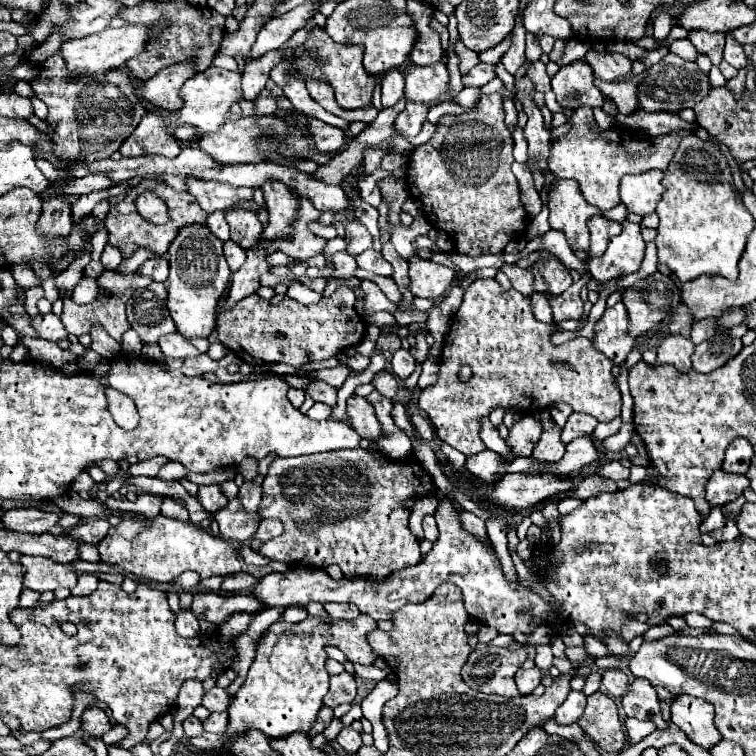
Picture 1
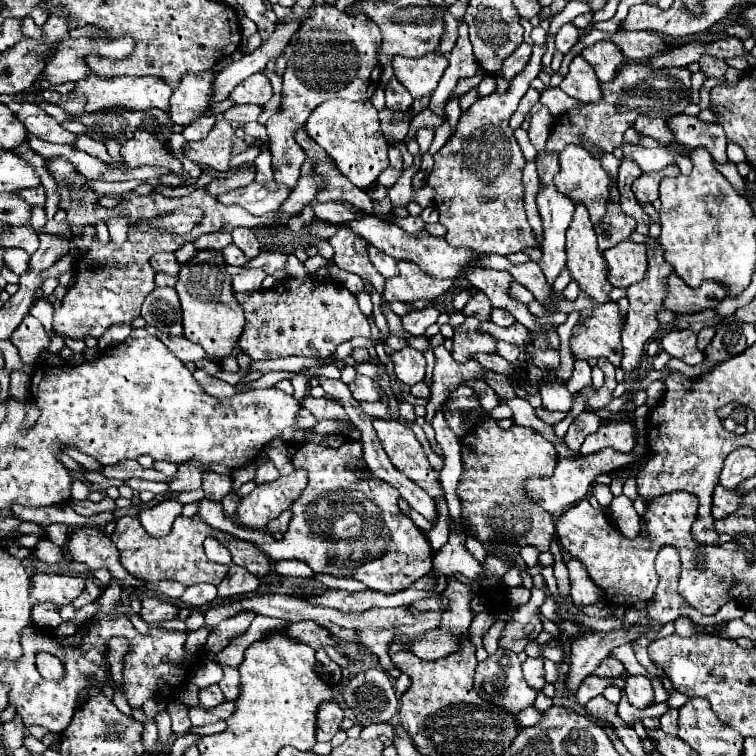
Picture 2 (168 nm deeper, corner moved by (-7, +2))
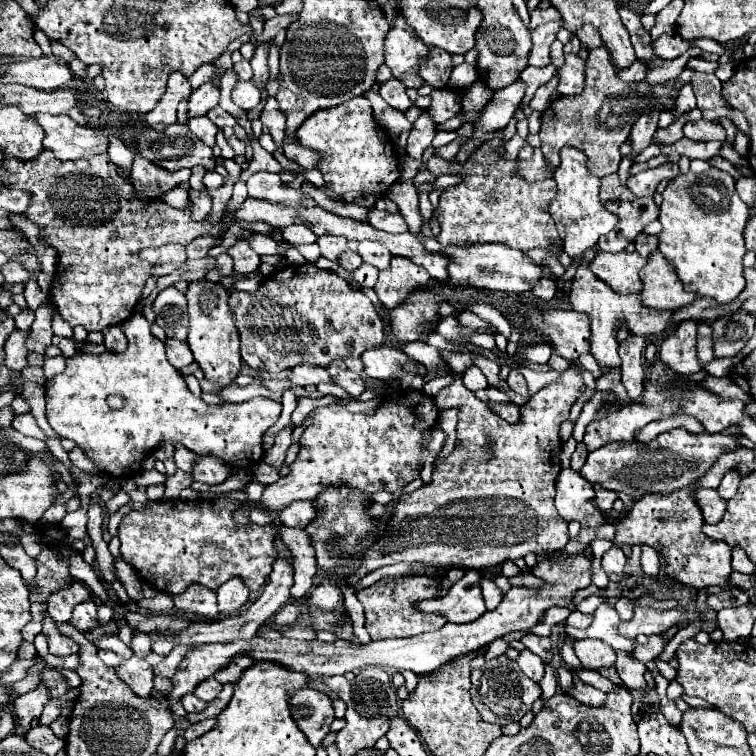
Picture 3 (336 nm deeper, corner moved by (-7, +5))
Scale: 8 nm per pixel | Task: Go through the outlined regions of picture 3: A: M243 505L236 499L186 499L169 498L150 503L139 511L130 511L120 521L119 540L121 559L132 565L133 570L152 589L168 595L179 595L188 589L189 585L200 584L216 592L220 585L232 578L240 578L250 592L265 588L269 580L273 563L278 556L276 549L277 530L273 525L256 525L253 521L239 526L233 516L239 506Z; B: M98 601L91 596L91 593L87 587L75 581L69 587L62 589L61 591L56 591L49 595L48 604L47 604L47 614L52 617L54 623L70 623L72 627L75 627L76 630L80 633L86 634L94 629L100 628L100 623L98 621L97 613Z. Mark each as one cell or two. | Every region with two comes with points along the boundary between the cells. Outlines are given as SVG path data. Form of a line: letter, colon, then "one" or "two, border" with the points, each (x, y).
A: one
B: two, border (92, 598), (79, 602), (72, 609), (69, 622)

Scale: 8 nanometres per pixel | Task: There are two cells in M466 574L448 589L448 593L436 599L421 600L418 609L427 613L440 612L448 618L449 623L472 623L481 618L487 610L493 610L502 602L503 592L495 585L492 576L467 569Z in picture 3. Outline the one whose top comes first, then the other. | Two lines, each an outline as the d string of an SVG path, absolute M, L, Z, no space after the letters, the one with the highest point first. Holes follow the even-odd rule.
M467 569L466 574L458 582L454 583L448 589L448 593L442 597L436 599L421 600L418 604L418 609L427 613L440 612L448 618L449 623L463 624L472 623L476 619L481 618L484 613L487 613L485 606L485 599L481 590L481 576L482 573L478 573L476 570Z
M488 574L481 576L481 590L487 610L493 610L502 602L503 592L495 585L492 576L486 577L486 575Z

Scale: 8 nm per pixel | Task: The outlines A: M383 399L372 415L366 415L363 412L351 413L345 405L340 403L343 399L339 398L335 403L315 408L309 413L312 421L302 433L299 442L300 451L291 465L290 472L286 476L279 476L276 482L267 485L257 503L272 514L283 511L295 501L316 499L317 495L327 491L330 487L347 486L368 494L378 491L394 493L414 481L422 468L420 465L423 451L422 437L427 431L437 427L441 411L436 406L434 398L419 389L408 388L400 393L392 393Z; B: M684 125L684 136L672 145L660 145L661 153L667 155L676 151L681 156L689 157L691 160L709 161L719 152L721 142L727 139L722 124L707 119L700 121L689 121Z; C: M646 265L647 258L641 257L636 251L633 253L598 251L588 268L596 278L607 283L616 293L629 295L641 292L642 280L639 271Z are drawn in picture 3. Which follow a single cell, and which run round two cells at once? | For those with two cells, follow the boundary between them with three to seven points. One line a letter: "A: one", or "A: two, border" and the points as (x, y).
A: one
B: two, border (683, 137), (695, 141), (718, 140), (720, 142)
C: one

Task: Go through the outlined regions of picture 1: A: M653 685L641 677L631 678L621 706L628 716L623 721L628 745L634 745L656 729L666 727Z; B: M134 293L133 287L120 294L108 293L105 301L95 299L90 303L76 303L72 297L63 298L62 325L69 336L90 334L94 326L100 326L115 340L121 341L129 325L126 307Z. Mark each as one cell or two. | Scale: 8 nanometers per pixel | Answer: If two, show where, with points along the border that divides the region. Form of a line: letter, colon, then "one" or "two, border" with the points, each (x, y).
A: two, border (628, 717), (636, 717), (641, 720), (648, 719), (657, 728)
B: one

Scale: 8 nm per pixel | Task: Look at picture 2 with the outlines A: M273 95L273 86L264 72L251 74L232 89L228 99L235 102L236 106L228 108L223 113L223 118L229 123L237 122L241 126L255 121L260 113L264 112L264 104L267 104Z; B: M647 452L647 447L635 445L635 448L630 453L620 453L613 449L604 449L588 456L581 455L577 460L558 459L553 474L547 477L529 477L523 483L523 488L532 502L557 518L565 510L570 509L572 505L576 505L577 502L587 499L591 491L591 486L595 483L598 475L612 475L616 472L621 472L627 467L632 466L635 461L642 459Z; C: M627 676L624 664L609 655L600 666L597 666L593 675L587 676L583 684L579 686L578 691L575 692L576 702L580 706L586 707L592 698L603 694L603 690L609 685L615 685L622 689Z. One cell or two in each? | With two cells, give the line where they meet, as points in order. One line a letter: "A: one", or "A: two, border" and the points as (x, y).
A: two, border (236, 105), (238, 103), (263, 105)
B: one
C: two, border (624, 670), (621, 676), (616, 679), (593, 675)

